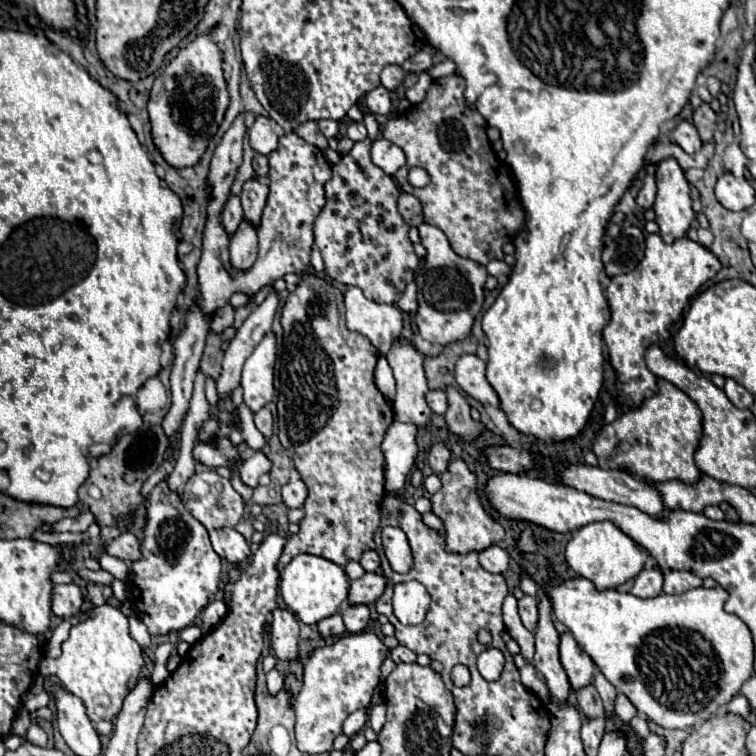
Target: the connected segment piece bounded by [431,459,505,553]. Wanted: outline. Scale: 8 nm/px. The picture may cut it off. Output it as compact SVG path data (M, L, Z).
M453 459L447 471L441 475L443 489L431 495L433 513L445 523L445 543L453 553L469 553L483 551L493 543L499 543L505 537L505 529L499 521L495 521L483 507L481 495L477 493L477 475L471 473L463 459Z

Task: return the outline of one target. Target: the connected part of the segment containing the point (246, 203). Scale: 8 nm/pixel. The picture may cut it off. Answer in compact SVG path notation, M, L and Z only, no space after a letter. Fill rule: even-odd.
M255 175L249 181L245 181L241 191L241 205L245 211L245 219L253 221L253 225L259 225L265 201L267 201L269 187Z

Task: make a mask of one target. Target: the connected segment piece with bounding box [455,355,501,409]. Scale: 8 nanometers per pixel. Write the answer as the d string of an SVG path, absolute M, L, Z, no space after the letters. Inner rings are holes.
M465 355L457 361L455 379L457 385L479 403L493 405L497 409L501 407L495 389L485 379L485 361L481 361L477 355Z

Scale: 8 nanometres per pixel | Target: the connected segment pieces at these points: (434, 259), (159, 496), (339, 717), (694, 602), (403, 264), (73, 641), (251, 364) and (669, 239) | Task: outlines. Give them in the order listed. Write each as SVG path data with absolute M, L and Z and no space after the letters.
M429 223L419 225L419 235L421 243L427 249L423 273L415 277L419 295L417 295L417 311L415 311L415 323L417 323L417 333L413 337L415 347L427 355L435 357L443 351L445 345L467 339L471 335L473 321L477 313L483 307L483 289L485 289L485 279L487 279L487 269L481 263L475 263L473 259L459 257L445 233L439 227L433 227Z
M167 479L153 487L145 511L145 527L139 537L141 559L131 561L127 579L129 601L151 635L167 635L193 625L197 613L217 593L221 557L213 551L207 529L185 509L181 495L169 489Z
M363 631L359 635L347 633L335 643L317 647L309 653L303 671L303 687L295 697L295 737L299 751L317 755L333 749L335 737L343 733L343 721L353 711L369 707L371 695L381 681L381 663L385 661L387 653L389 649L383 645L383 641L369 631Z
M577 577L549 587L549 597L555 617L573 633L579 647L595 661L607 681L627 695L639 713L645 713L665 729L687 729L697 721L709 719L719 707L739 695L741 685L753 675L751 631L737 615L723 609L729 593L721 585L711 589L697 587L681 595L661 593L653 599L641 599L615 589L597 591L589 579Z
M371 139L357 141L353 149L333 165L333 179L325 185L327 203L313 223L315 245L323 253L325 273L343 285L357 285L373 301L397 303L405 285L413 281L419 257L409 241L409 225L397 211L399 187L381 173L369 157Z
M113 605L95 607L89 617L69 631L69 639L61 645L61 655L55 659L44 656L39 661L40 675L57 675L65 689L83 699L91 721L113 719L123 705L123 699L133 689L143 667L143 651L129 635L127 617Z
M267 333L263 341L255 347L251 357L245 361L243 367L243 399L251 407L251 411L259 411L273 399L273 369L275 369L275 353L277 353L277 339L275 333Z
M661 161L657 165L657 201L655 201L655 223L659 225L659 235L665 243L673 243L687 235L695 211L691 207L689 181L677 161Z

